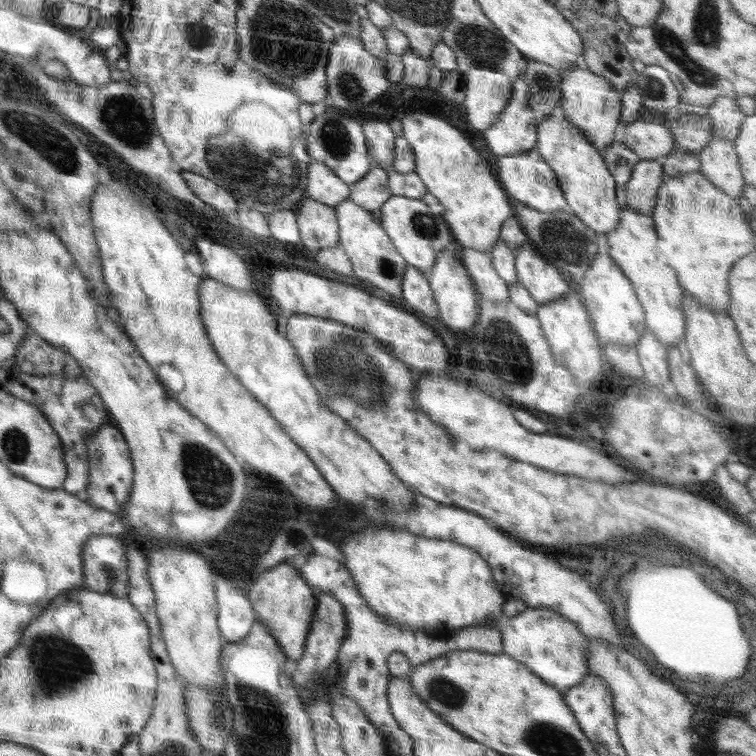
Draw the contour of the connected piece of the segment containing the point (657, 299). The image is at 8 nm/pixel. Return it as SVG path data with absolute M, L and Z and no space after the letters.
M621 205L618 228L605 235L608 254L630 279L632 289L644 309L647 330L653 332L658 342L664 345L680 344L686 334L686 316L681 304L686 292L679 284L676 271L668 264L667 256L656 246L658 235L653 219Z

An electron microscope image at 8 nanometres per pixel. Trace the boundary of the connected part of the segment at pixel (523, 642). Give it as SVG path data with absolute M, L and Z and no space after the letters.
M544 606L528 607L524 612L508 618L499 630L502 652L526 665L532 673L556 690L564 692L588 675L588 637L558 611Z

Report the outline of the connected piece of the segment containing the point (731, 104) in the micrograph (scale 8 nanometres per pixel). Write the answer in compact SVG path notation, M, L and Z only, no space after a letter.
M722 97L703 112L713 120L714 128L717 130L715 136L733 142L740 134L740 126L744 122L745 115L736 99Z

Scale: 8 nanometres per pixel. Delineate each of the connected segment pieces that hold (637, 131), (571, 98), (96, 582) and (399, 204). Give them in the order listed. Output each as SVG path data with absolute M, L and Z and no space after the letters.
M640 108L634 122L624 126L624 144L642 160L662 160L677 149L670 127L654 112Z
M574 66L561 72L562 104L559 113L564 120L570 120L594 148L602 151L608 144L615 142L615 130L621 118L621 94L602 76L594 74L584 66Z
M112 535L90 536L82 560L86 588L126 599L130 575L124 541Z
M390 196L382 208L381 225L384 227L389 239L402 255L402 258L418 270L427 274L428 270L436 264L438 254L451 248L454 242L448 223L442 214L432 214L428 204L421 199L406 198L406 196Z

